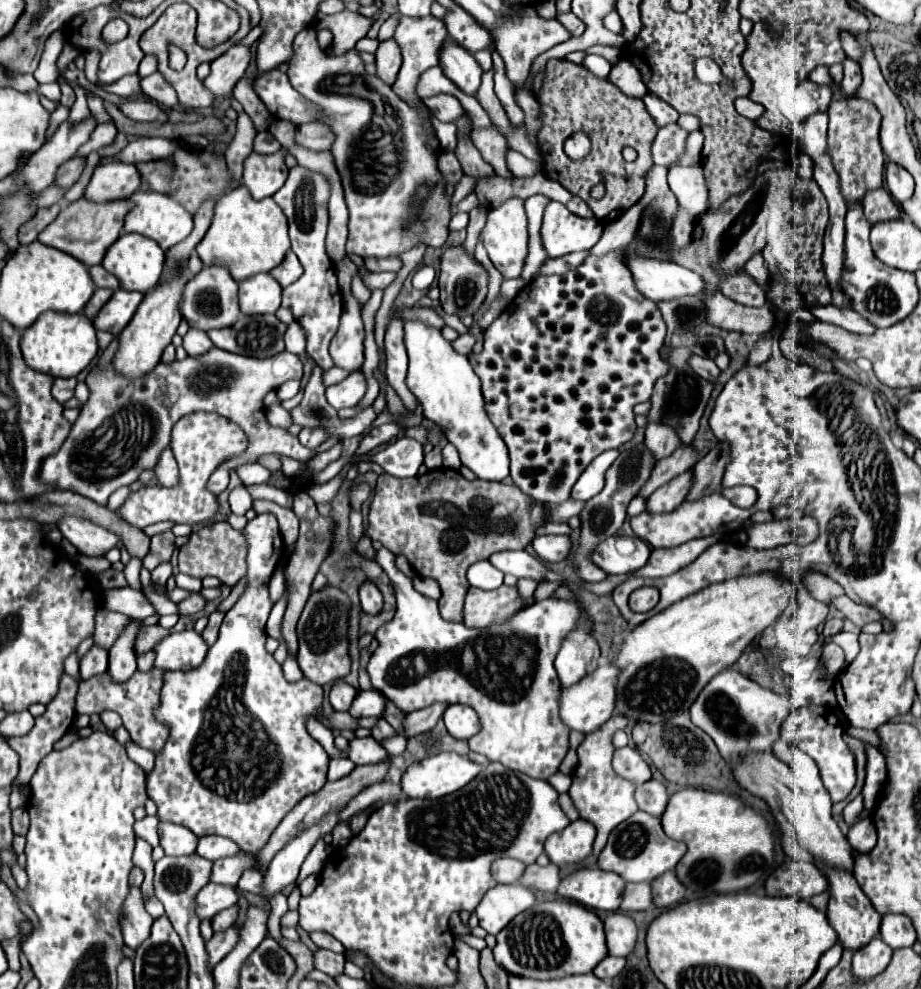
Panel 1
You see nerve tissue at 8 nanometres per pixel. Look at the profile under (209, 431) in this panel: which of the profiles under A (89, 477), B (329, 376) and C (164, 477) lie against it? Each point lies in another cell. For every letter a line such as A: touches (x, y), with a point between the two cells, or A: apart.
A: touches (222, 461)
B: apart
C: touches (177, 469)

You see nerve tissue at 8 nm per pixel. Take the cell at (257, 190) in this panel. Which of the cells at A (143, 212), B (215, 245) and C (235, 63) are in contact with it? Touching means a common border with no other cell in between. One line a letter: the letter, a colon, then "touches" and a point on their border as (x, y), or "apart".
A: apart
B: touches (252, 195)
C: apart

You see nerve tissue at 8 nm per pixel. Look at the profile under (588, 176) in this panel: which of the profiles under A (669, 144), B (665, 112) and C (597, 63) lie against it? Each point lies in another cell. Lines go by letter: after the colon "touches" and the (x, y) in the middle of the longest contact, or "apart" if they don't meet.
A: touches (649, 146)
B: touches (648, 114)
C: touches (591, 72)

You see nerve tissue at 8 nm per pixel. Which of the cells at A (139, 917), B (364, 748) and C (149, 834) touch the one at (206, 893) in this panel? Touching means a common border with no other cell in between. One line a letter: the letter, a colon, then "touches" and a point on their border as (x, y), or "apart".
A: apart
B: apart
C: apart

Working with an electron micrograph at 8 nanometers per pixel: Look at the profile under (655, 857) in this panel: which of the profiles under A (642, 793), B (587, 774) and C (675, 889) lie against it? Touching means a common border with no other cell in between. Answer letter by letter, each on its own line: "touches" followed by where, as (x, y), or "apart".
A: touches (649, 813)
B: touches (611, 832)
C: touches (661, 874)

